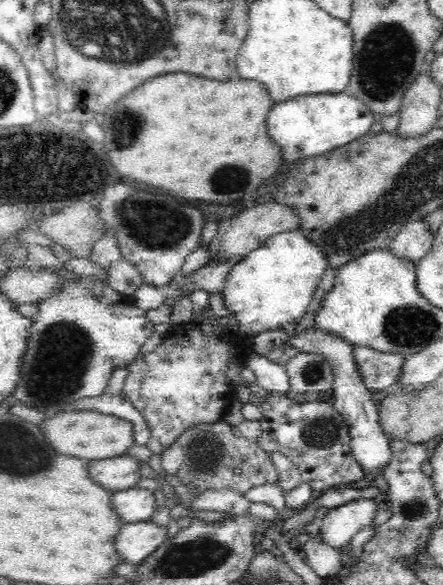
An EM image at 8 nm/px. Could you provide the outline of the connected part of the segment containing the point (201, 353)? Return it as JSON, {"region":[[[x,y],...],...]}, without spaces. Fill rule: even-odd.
{"region":[[[178,325],[152,352],[127,366],[123,396],[143,416],[150,430],[146,448],[153,454],[161,455],[194,425],[222,420],[232,402],[231,384],[224,374],[228,370],[228,358],[238,352],[240,342],[234,342],[230,334],[224,338],[204,336],[198,325]]]}

